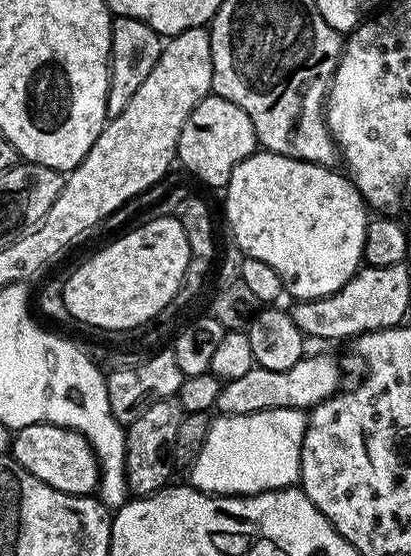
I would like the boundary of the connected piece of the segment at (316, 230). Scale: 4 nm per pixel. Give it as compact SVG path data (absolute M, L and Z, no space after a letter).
M257 151L252 153L230 175L224 197L224 213L228 216L228 225L232 228L231 240L238 246L245 257L262 259L262 263L270 263L274 271L278 271L278 279L282 279L284 293L292 296L296 301L309 301L330 295L338 291L344 284L354 276L356 270L361 268L364 259L364 244L366 243L366 227L370 220L370 210L364 203L364 197L357 191L356 186L343 172L335 173L335 168L327 165L315 165L312 161L299 161L286 155L278 155L267 151Z

